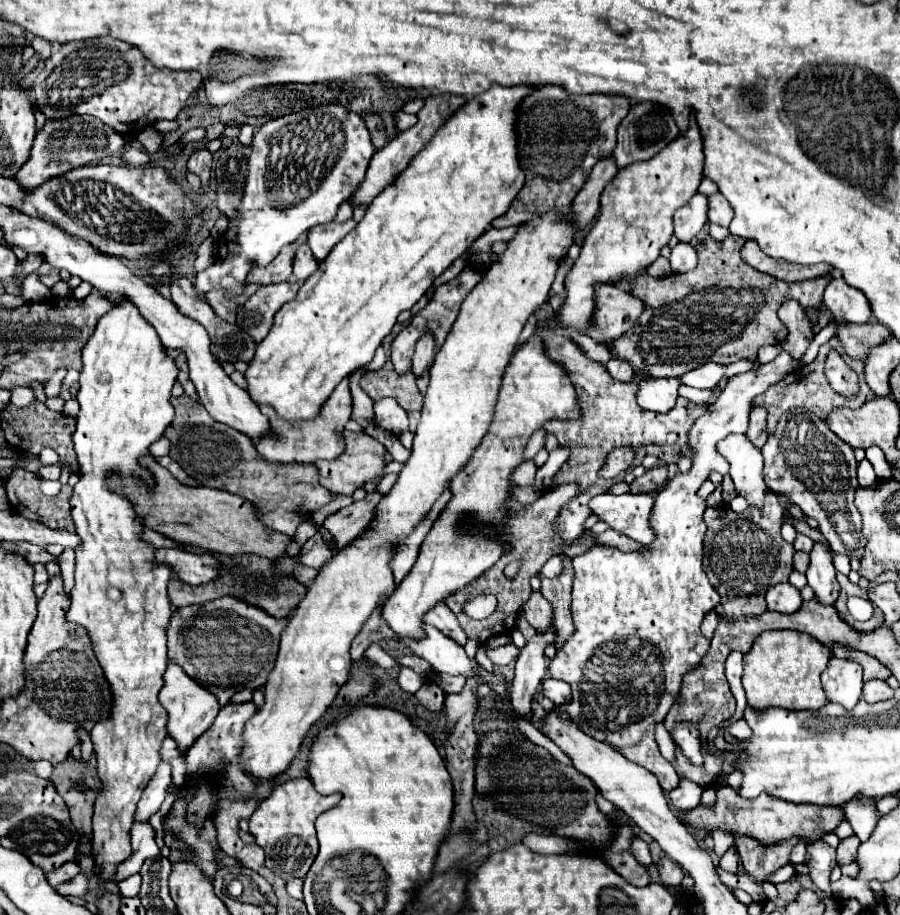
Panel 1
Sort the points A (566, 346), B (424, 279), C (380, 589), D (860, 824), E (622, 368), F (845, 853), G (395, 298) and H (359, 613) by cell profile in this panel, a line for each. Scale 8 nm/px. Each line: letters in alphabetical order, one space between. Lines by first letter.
A
B G
C H
D
E
F

